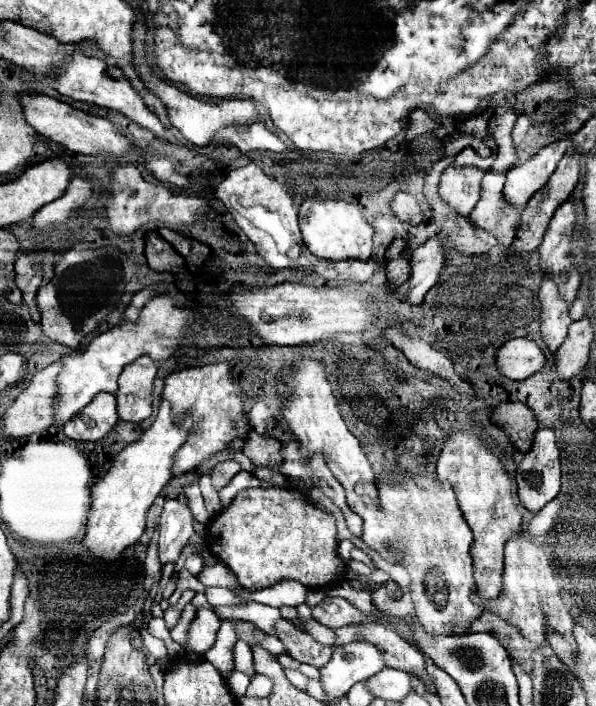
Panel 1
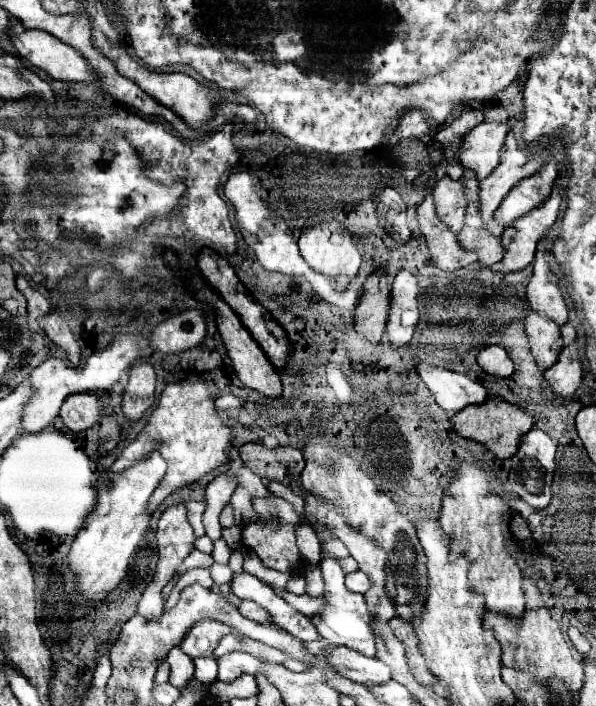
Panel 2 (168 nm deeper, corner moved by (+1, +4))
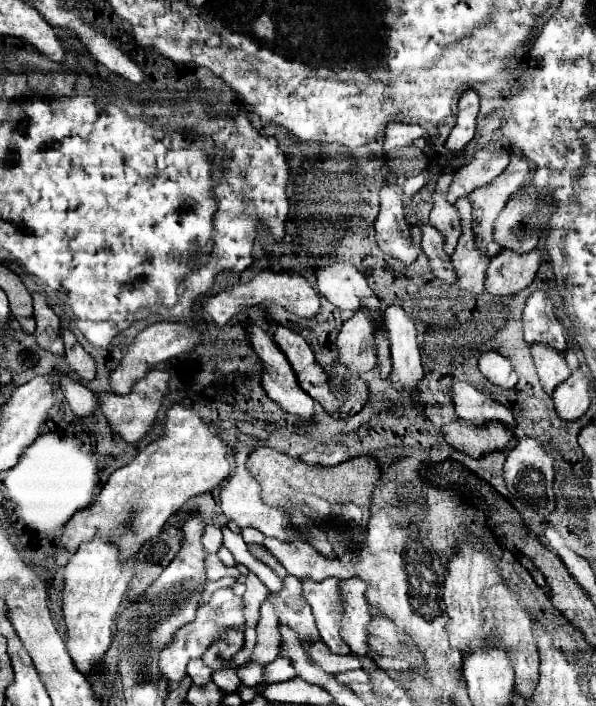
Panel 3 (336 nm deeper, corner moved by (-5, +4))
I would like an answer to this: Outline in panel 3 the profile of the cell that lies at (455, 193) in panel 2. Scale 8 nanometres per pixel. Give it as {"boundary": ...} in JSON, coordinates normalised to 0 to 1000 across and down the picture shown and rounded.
{"boundary":[[[738,261],[728,269],[728,295],[721,300],[721,320],[742,329],[745,334],[745,351],[752,360],[762,357],[765,340],[772,334],[772,306],[765,300],[765,292],[748,283],[752,261]]]}

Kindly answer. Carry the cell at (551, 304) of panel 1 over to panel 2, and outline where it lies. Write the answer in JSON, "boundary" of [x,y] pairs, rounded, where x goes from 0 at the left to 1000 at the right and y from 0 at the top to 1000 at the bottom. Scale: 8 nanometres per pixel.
{"boundary":[[[889,442],[883,450],[883,473],[906,524],[923,521],[946,490],[940,462],[930,453],[906,448],[903,442]]]}

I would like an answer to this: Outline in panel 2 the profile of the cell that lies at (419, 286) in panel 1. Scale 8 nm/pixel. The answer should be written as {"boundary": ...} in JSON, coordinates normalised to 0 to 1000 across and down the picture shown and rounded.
{"boundary":[[[674,380],[658,402],[658,433],[648,459],[648,482],[661,490],[685,487],[691,479],[691,470],[705,448],[701,416],[701,394],[688,382]]]}

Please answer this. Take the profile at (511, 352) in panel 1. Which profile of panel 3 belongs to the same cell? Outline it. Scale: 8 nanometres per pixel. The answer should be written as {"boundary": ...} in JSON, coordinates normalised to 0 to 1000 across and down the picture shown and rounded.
{"boundary":[[[812,499],[802,507],[802,524],[809,527],[809,533],[815,538],[822,538],[826,544],[832,544],[832,547],[839,547],[846,552],[859,552],[866,547],[866,541],[869,541],[869,533],[866,533],[862,521],[836,499]]]}

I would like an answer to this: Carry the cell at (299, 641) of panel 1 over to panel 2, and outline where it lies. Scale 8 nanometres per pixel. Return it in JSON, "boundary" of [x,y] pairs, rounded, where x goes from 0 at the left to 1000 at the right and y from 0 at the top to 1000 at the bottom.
{"boundary":[[[406,850],[406,856],[399,858],[399,867],[409,873],[409,875],[416,875],[416,878],[430,878],[430,881],[456,881],[460,884],[460,875],[440,861],[440,858],[433,858],[430,853],[423,853],[423,850]]]}

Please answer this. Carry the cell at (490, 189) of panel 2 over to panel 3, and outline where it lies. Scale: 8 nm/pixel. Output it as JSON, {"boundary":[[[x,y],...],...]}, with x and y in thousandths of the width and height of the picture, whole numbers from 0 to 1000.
{"boundary":[[[859,218],[859,227],[852,238],[819,263],[809,263],[785,275],[785,283],[792,289],[792,323],[802,351],[809,351],[812,363],[836,363],[842,354],[826,340],[826,317],[836,309],[839,297],[849,292],[856,278],[879,263],[886,252],[886,232],[872,227],[866,218]]]}

